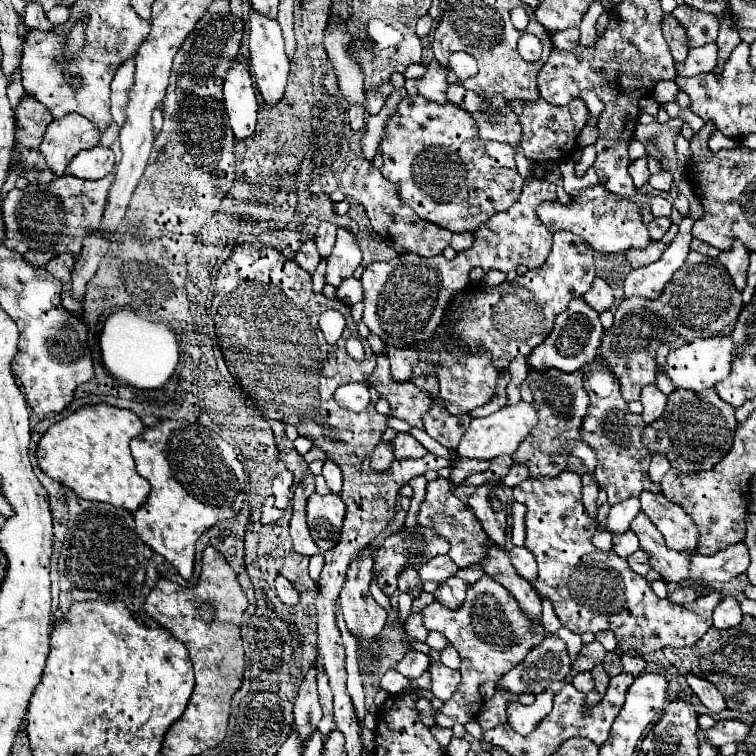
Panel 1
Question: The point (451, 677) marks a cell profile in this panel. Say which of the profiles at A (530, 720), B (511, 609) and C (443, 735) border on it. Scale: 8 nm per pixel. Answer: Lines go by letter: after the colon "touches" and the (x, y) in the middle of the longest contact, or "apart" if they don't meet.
A: apart
B: touches (457, 686)
C: apart

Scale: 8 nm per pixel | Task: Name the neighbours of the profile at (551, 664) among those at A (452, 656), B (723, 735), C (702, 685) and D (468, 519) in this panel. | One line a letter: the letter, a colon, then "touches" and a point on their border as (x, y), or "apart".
A: apart
B: apart
C: apart
D: apart

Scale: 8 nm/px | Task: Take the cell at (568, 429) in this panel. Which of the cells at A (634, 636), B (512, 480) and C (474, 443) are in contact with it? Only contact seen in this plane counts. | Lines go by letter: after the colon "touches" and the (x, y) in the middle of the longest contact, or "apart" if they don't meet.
A: touches (554, 475)
B: touches (524, 466)
C: touches (531, 428)

